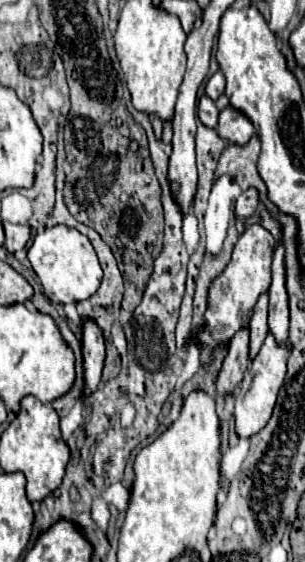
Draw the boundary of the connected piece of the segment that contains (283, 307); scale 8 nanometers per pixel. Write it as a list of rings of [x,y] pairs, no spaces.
[[[281,242],[273,256],[273,282],[269,288],[269,330],[275,334],[277,342],[287,340],[289,332],[289,296],[285,290],[283,256],[285,248]]]

